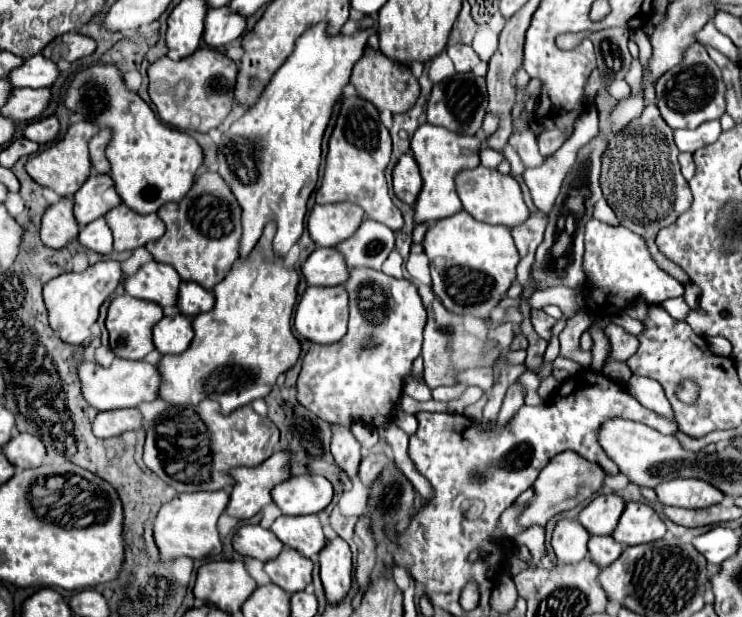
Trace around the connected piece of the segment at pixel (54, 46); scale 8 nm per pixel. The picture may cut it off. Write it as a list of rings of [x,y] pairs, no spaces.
[[[65,33],[47,45],[43,49],[43,55],[47,55],[53,61],[63,59],[63,61],[73,63],[77,59],[91,55],[95,49],[97,49],[97,43],[91,37],[81,35],[81,33]]]

